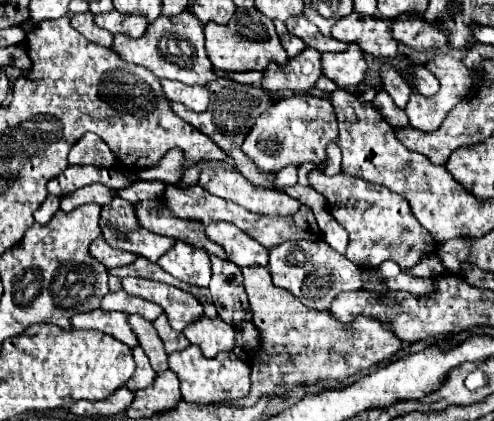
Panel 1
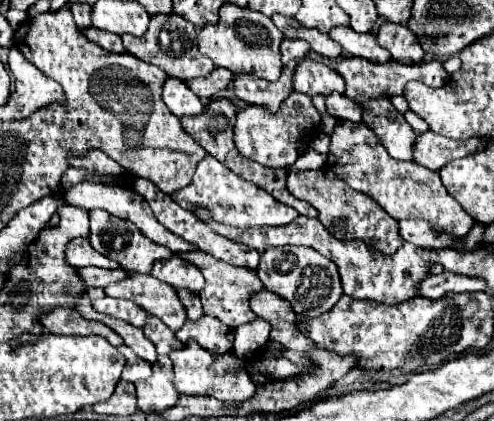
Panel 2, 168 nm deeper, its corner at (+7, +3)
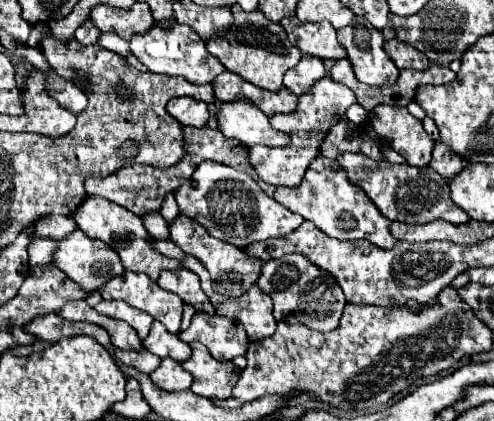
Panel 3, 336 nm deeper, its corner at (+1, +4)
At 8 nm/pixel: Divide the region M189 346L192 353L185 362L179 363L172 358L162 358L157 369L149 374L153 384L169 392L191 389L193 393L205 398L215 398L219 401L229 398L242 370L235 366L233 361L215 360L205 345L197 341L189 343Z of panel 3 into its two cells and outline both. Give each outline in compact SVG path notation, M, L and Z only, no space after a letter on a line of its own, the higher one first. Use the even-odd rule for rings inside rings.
M197 341L189 343L191 357L181 367L193 377L191 390L205 398L225 400L231 396L239 380L241 369L233 361L218 361L211 356L205 345Z
M162 358L160 365L150 372L149 377L156 387L169 392L191 389L194 380L190 372L181 367L181 363L172 358Z

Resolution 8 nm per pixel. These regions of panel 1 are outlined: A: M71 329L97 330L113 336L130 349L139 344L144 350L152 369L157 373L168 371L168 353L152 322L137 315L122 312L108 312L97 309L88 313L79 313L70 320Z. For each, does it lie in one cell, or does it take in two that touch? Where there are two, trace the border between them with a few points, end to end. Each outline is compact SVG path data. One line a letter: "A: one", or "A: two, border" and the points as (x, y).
A: two, border (128, 315), (126, 318), (128, 326), (138, 343)

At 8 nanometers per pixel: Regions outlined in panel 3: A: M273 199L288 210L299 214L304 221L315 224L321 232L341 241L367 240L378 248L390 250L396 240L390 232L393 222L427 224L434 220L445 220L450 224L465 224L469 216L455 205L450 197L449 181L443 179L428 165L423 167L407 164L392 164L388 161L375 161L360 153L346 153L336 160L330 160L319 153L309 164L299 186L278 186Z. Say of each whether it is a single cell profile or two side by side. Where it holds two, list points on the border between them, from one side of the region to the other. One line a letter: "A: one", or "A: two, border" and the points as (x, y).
A: two, border (335, 161), (346, 172), (348, 179), (362, 189), (375, 207), (391, 223)

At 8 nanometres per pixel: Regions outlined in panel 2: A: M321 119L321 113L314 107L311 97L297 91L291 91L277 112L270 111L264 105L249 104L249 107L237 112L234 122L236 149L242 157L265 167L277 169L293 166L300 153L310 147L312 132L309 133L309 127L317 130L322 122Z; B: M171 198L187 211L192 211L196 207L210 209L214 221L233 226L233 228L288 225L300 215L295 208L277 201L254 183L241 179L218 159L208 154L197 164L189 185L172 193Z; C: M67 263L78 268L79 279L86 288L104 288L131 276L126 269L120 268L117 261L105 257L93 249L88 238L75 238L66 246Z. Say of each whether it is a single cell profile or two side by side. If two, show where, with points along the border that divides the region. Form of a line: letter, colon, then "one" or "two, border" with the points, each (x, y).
A: one
B: one
C: two, border (119, 267), (106, 268), (89, 265), (78, 269)

